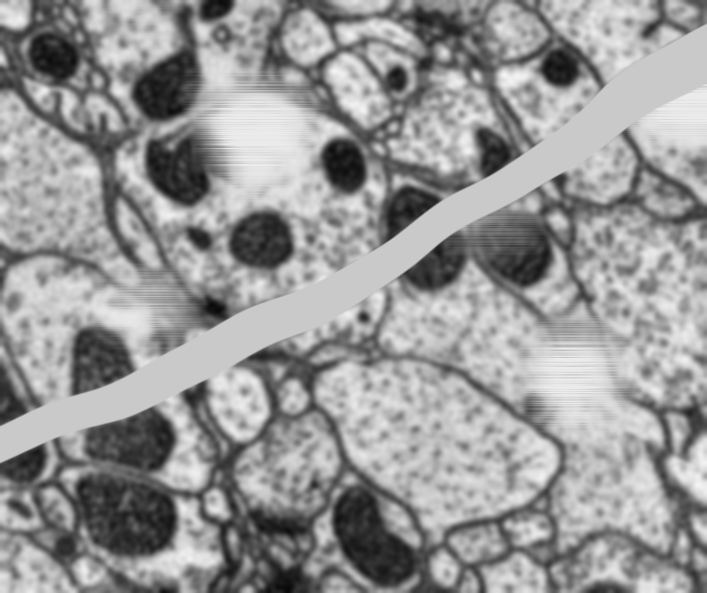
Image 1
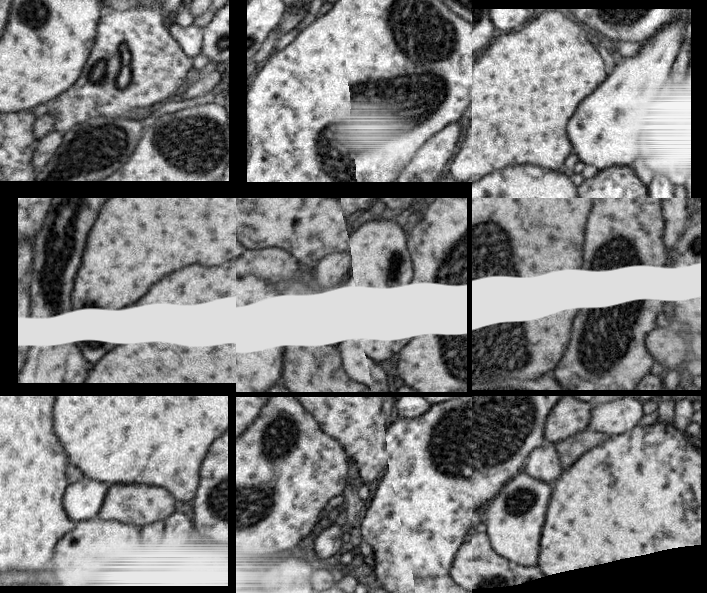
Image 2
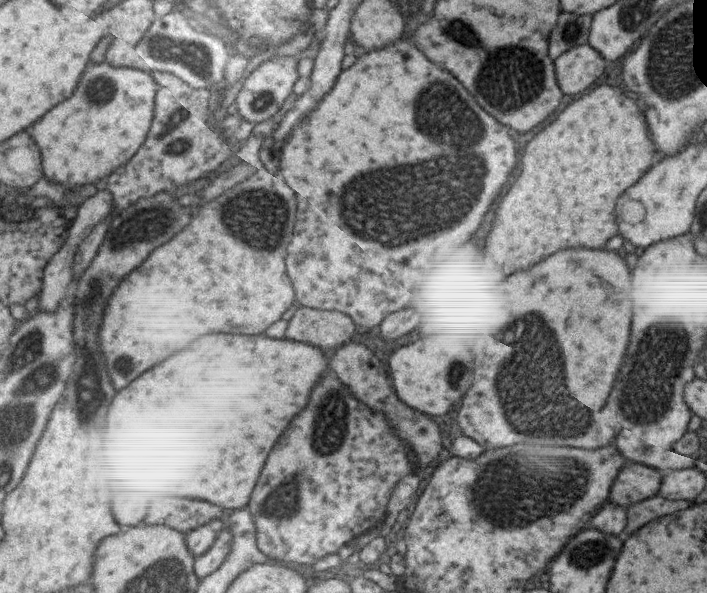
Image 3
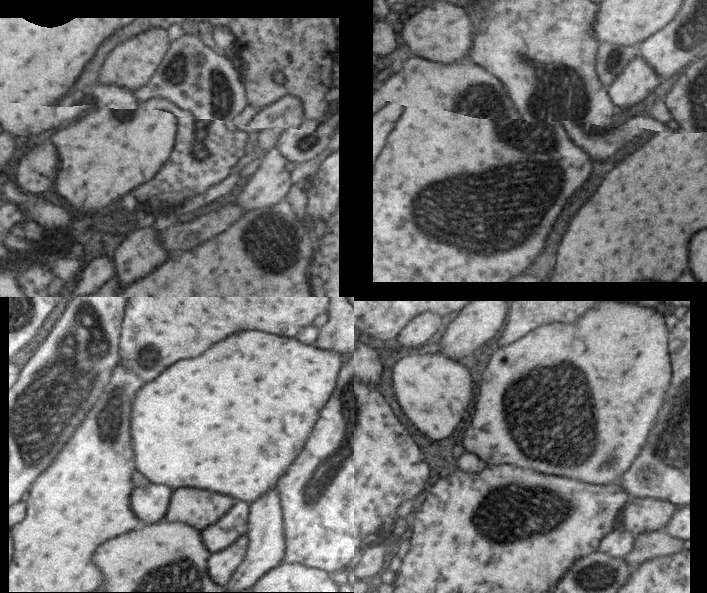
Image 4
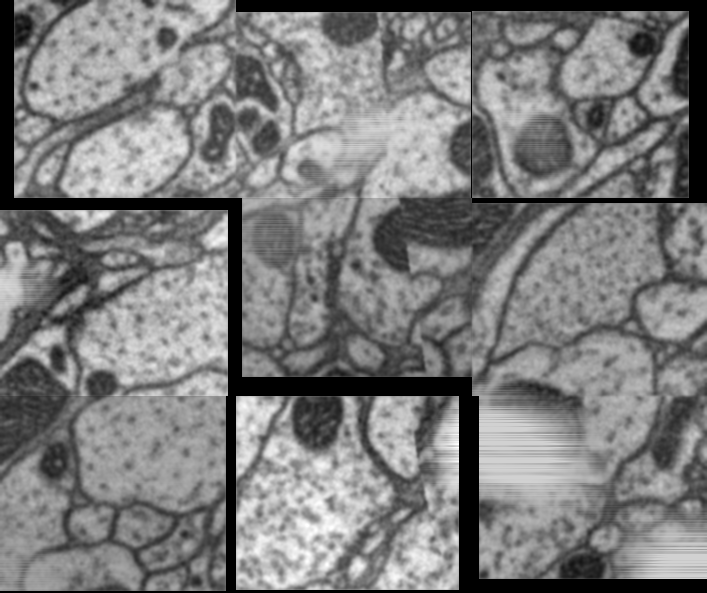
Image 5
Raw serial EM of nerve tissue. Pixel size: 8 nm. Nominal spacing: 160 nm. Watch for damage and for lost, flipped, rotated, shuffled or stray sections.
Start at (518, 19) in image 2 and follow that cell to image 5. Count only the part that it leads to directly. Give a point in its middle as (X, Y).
(627, 116)

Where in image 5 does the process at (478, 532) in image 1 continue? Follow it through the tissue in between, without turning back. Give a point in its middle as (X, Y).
(139, 526)

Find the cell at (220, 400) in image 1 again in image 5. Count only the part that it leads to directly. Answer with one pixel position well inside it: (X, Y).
(400, 424)

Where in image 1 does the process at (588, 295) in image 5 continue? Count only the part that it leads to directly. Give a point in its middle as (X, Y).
(37, 190)

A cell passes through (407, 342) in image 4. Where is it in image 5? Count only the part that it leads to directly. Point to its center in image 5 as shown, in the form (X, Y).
(421, 292)

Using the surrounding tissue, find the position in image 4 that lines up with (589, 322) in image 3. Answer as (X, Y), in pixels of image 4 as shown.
(623, 367)

